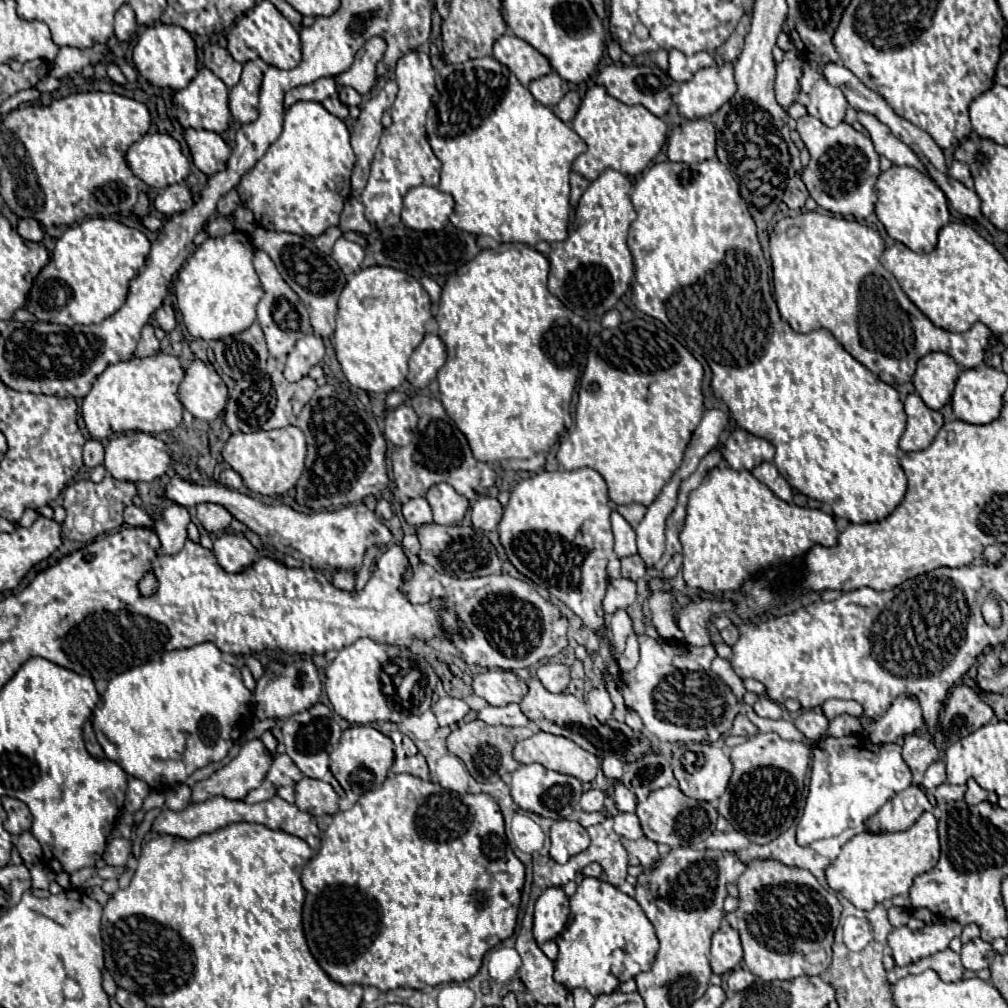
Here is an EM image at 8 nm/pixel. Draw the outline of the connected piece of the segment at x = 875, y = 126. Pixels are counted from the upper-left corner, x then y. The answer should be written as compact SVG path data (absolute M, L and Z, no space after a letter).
M858 111L858 121L866 127L866 131L870 133L872 141L874 141L874 147L880 155L884 155L886 159L890 159L894 165L910 165L910 167L916 167L918 171L926 173L924 165L920 163L920 159L910 151L910 147L906 147L900 139L896 139L892 135L892 131L882 123L878 121L874 115L870 113L864 113L864 111Z

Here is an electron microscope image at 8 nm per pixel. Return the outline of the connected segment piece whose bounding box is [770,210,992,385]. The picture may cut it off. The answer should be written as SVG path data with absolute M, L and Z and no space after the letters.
M803 210L796 217L778 221L770 233L770 261L774 273L774 297L782 319L788 321L788 325L798 333L828 329L856 361L866 365L888 385L908 383L915 373L916 363L932 351L948 353L958 365L966 369L978 367L984 361L984 351L992 339L992 331L982 323L976 323L966 333L950 333L936 327L906 297L896 277L882 267L878 261L882 251L884 241L876 229L824 211Z

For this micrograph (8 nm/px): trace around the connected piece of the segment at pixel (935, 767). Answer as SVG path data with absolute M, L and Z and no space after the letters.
M934 761L934 763L928 767L926 775L924 775L922 787L934 791L934 789L936 789L938 785L942 785L944 781L946 781L946 765L944 765L944 761Z

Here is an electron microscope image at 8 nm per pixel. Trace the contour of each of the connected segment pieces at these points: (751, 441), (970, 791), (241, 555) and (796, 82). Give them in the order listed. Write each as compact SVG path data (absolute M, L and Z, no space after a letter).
M734 429L724 445L724 459L732 469L752 469L774 457L774 445L744 429Z
M970 779L966 785L968 785L968 789L966 789L966 795L964 795L964 801L966 801L968 805L978 805L978 803L982 803L983 801L997 804L998 795L996 795L996 793L984 791L974 779Z
M224 533L214 541L214 555L226 573L240 573L260 559L258 551L244 535Z
M788 51L784 55L784 61L776 65L776 101L784 109L798 101L802 69L804 61L796 51Z

